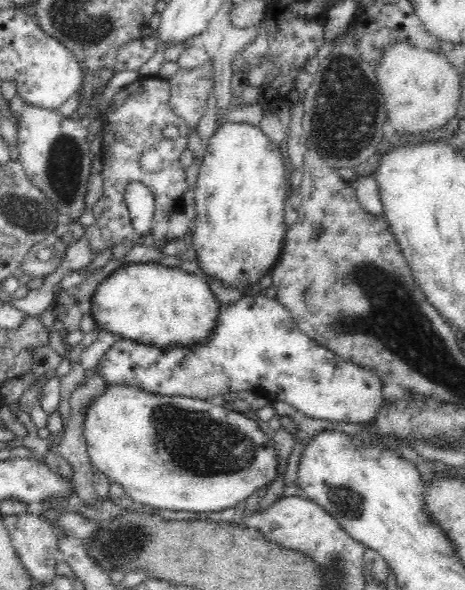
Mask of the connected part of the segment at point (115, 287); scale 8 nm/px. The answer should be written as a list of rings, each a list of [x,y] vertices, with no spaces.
[[[124,262],[122,266],[115,269],[105,280],[100,282],[95,289],[95,292],[90,298],[90,314],[97,323],[98,331],[105,330],[112,334],[116,334],[124,339],[129,339],[137,343],[149,343],[150,345],[155,345],[156,347],[161,347],[162,349],[171,347],[189,347],[189,345],[195,345],[203,339],[207,339],[209,333],[213,331],[212,327],[215,323],[220,303],[216,298],[216,295],[209,289],[208,283],[205,280],[205,276],[200,272],[190,274],[185,272],[181,267],[169,267],[165,266],[161,262]]]

